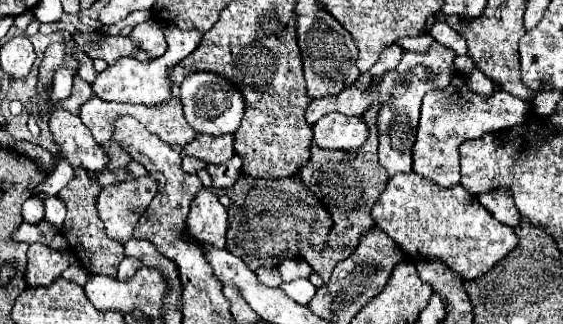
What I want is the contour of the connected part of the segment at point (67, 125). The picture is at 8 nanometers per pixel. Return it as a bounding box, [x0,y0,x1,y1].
[50,109,110,171]

